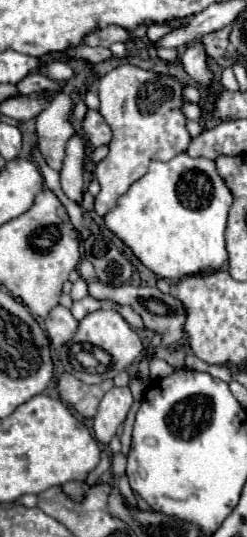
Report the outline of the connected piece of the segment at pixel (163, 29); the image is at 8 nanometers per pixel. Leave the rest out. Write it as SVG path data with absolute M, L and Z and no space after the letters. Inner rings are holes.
M153 23L153 25L149 25L149 27L147 27L147 39L155 43L155 41L157 41L161 35L165 35L169 29L171 29L171 25L167 25L167 23L165 23L165 25Z

